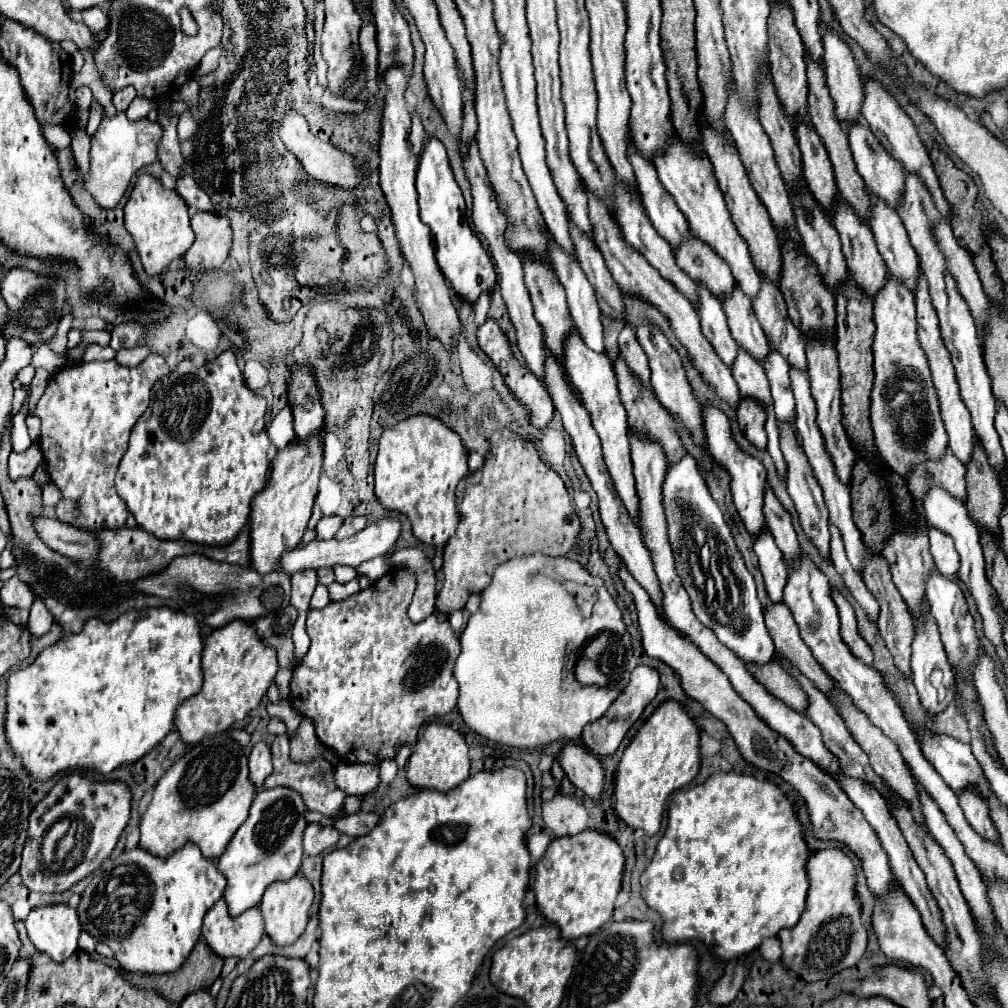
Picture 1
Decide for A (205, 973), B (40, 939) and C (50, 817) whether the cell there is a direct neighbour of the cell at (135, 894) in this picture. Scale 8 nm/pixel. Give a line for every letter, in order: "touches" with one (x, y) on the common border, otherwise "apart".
A: touches (177, 968)
B: touches (79, 919)
C: touches (99, 866)

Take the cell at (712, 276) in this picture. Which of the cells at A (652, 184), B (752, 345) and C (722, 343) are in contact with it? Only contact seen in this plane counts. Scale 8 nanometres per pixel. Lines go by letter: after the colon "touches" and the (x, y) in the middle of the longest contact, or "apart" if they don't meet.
A: touches (681, 243)
B: touches (729, 294)
C: touches (708, 290)

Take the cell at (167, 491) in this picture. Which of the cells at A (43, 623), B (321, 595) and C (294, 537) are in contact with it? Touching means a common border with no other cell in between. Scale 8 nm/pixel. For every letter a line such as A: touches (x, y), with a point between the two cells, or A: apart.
A: apart
B: apart
C: touches (257, 493)

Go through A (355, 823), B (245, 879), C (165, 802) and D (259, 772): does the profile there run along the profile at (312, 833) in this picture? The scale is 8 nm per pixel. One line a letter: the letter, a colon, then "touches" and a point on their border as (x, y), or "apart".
A: touches (335, 828)
B: touches (302, 840)
C: apart
D: apart

